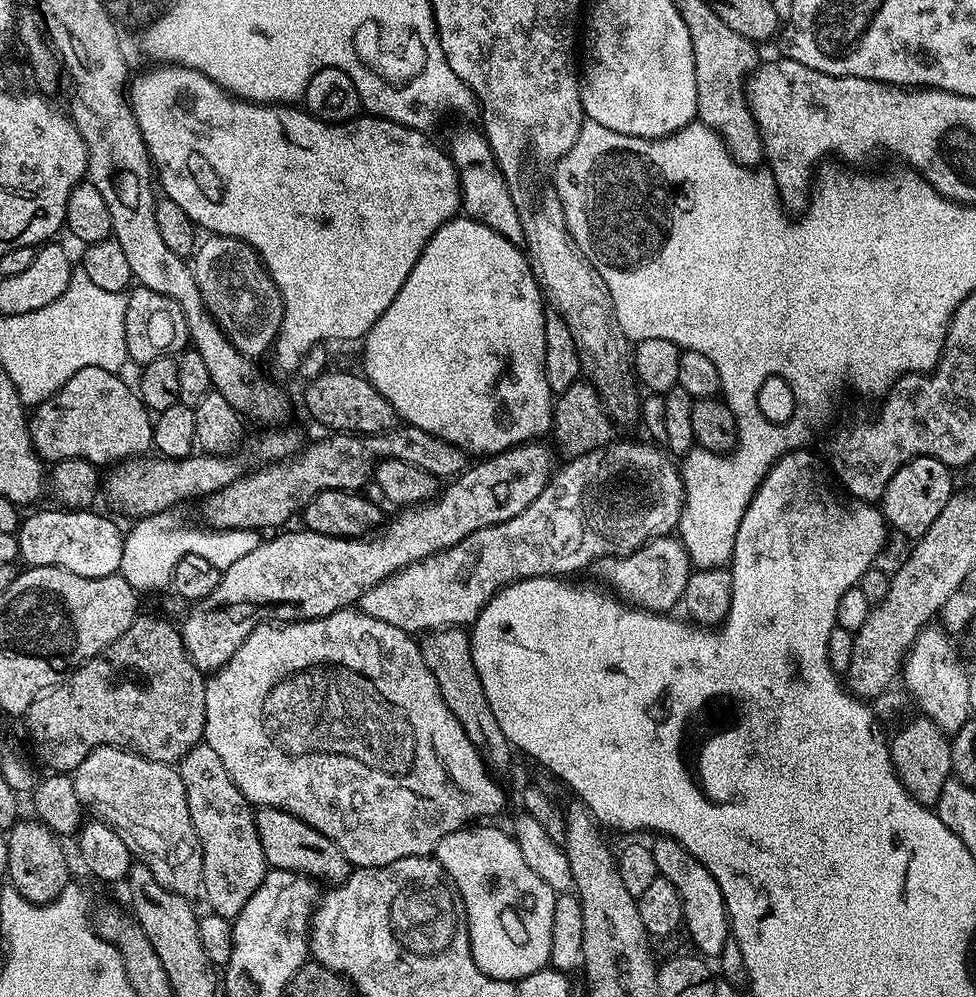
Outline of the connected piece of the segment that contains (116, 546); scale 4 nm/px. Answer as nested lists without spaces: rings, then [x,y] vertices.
[[[51,506],[45,512],[32,512],[19,521],[14,533],[16,551],[25,565],[54,566],[82,574],[84,578],[100,578],[119,573],[122,562],[124,532],[108,516],[97,510],[65,510]]]

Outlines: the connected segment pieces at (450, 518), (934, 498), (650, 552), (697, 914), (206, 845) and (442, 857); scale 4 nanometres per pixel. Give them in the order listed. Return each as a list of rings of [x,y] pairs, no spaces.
[[[527,442],[524,444],[514,444],[504,452],[498,452],[489,455],[481,464],[473,463],[471,466],[464,469],[459,476],[449,479],[448,484],[439,489],[437,495],[433,496],[430,500],[425,500],[423,504],[414,504],[411,506],[404,506],[399,509],[400,512],[392,521],[388,524],[388,529],[385,530],[381,536],[377,534],[369,535],[367,538],[353,538],[350,536],[327,536],[326,534],[318,534],[317,532],[309,532],[307,530],[301,530],[301,532],[284,532],[281,536],[272,536],[269,540],[261,539],[254,546],[254,550],[250,550],[246,554],[242,554],[235,562],[232,563],[226,569],[223,569],[219,573],[220,581],[218,586],[214,586],[214,590],[210,594],[206,594],[206,598],[195,601],[191,605],[192,608],[188,612],[188,617],[184,621],[179,621],[178,631],[180,638],[184,643],[184,649],[188,651],[188,657],[195,662],[197,668],[201,670],[215,670],[221,667],[225,662],[230,659],[234,654],[234,650],[238,648],[240,643],[244,641],[249,632],[256,627],[258,622],[272,622],[277,619],[276,616],[280,612],[280,604],[284,604],[284,616],[285,621],[291,622],[297,618],[311,618],[314,616],[329,616],[331,612],[336,612],[339,608],[347,608],[355,605],[360,596],[363,595],[365,589],[377,584],[379,580],[384,580],[385,577],[398,571],[400,568],[405,568],[408,564],[432,556],[435,552],[441,552],[446,550],[450,546],[454,546],[458,542],[462,542],[462,538],[466,538],[470,534],[474,534],[474,530],[480,530],[491,524],[497,524],[498,522],[504,522],[510,518],[514,518],[514,514],[520,514],[522,510],[526,510],[526,506],[530,506],[530,502],[534,502],[534,498],[538,498],[538,494],[542,494],[542,490],[548,484],[550,477],[554,472],[554,463],[552,464],[552,452],[553,449],[546,445],[540,444],[544,442]]]
[[[919,456],[906,462],[906,466],[902,466],[892,475],[882,497],[882,511],[889,529],[896,531],[897,528],[902,535],[912,536],[911,538],[924,536],[926,530],[930,530],[930,526],[934,526],[934,518],[938,518],[938,514],[942,514],[942,506],[946,506],[946,502],[954,495],[952,476],[953,473],[938,458]]]
[[[670,535],[654,538],[628,556],[604,556],[595,561],[595,568],[597,574],[605,580],[603,583],[619,599],[637,608],[645,608],[648,612],[668,614],[673,611],[671,608],[675,604],[677,607],[681,603],[694,565],[682,541]]]
[[[657,835],[653,840],[656,841],[651,841],[650,847],[654,854],[656,871],[666,877],[670,886],[674,886],[674,890],[678,890],[682,928],[688,931],[693,946],[697,948],[693,949],[704,958],[719,957],[725,944],[730,940],[730,925],[718,882],[708,873],[706,866],[702,866],[702,862],[698,862],[698,858],[691,856],[676,840],[661,835]]]
[[[203,742],[193,744],[192,748],[180,757],[178,771],[182,786],[186,790],[190,822],[194,822],[194,830],[200,843],[200,861],[202,862],[200,888],[208,899],[207,907],[220,916],[235,918],[238,910],[244,905],[244,898],[260,884],[266,871],[262,844],[258,842],[253,805],[249,804],[248,799],[240,793],[238,786],[234,786],[230,774],[226,774],[226,766],[222,766],[222,758],[218,758],[218,754],[214,754],[214,750],[210,750],[208,744]]]
[[[462,826],[458,830],[454,830],[450,834],[446,834],[435,845],[434,855],[436,861],[444,867],[444,875],[450,881],[451,887],[454,889],[455,895],[458,897],[459,903],[462,905],[462,916],[468,919],[468,936],[467,943],[472,945],[472,957],[478,966],[478,970],[482,970],[490,978],[498,978],[499,980],[518,981],[526,974],[532,974],[534,970],[545,967],[549,963],[550,938],[552,937],[552,909],[540,905],[540,895],[546,892],[546,885],[542,882],[542,878],[538,878],[538,874],[534,874],[534,870],[530,870],[530,866],[526,866],[526,858],[522,858],[522,850],[518,850],[515,839],[511,835],[508,836],[500,828],[472,828],[476,826]]]

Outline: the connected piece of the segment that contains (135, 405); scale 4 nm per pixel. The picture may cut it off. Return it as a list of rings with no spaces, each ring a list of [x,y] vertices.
[[[86,366],[74,373],[53,396],[46,396],[35,405],[30,431],[32,446],[41,461],[82,458],[104,466],[139,456],[152,448],[153,417],[133,385],[131,388],[122,377],[98,366]]]

